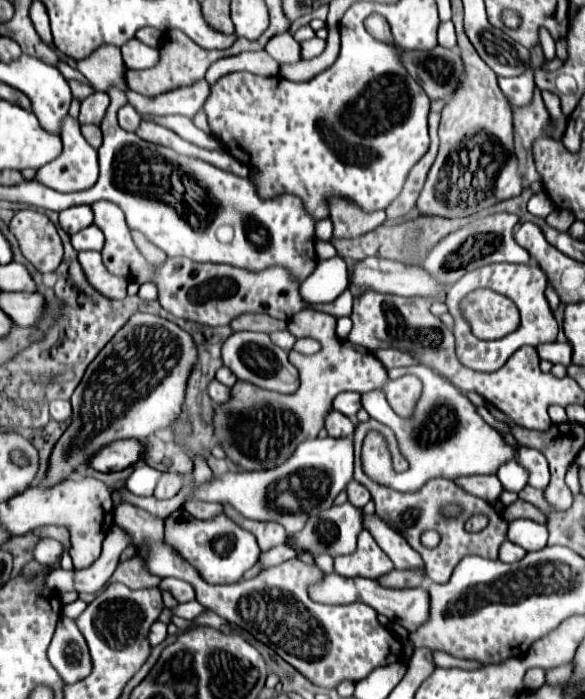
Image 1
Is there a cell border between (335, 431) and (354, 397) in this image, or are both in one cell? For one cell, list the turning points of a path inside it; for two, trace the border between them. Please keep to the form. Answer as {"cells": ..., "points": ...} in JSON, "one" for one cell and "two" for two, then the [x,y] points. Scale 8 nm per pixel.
{"cells":"two","points":[[333,409],[337,410],[338,412],[341,412],[342,414],[344,414],[344,416],[351,418],[353,421],[356,421]]}

